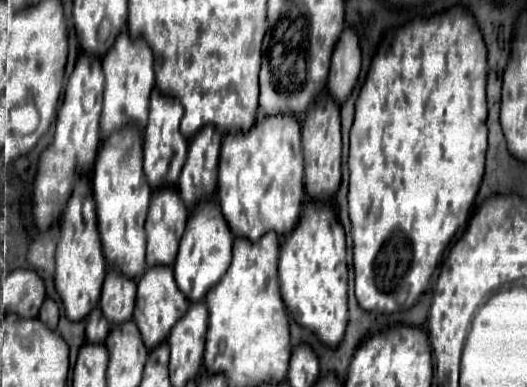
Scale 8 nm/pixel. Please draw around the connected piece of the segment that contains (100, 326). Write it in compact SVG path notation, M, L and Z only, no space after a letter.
M95 308L89 318L87 318L87 328L85 328L85 336L89 344L103 344L105 338L109 334L109 324L107 320L101 316L101 310Z

